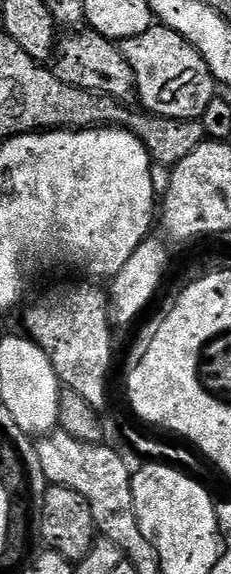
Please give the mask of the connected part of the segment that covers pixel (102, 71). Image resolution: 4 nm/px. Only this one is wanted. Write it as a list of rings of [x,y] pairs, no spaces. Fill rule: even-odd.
[[[80,29],[65,35],[68,36],[57,42],[54,52],[54,70],[58,81],[66,81],[66,85],[97,91],[100,95],[109,95],[121,101],[133,98],[136,89],[134,69],[130,69],[126,57],[113,40],[91,29]]]

